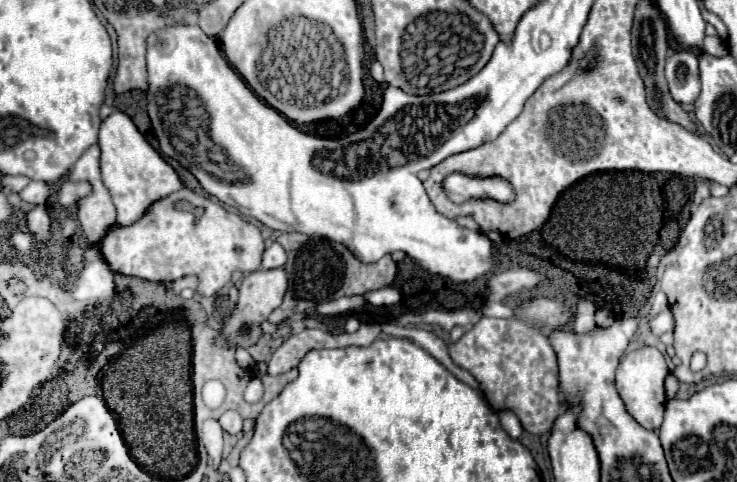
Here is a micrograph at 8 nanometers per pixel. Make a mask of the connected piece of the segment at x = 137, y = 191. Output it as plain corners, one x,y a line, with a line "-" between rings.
114,110
106,120
102,120
100,150
102,150
100,158
102,180
116,204
120,226
134,224
136,220
142,218
144,210
152,202
182,188
182,182
174,172
174,168
144,140
144,136
138,132
130,116
126,116
120,110

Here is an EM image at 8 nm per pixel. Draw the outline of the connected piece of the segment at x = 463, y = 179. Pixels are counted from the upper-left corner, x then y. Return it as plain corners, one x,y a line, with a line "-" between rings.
450,174
444,180
444,188
452,202
464,202
470,198
492,198
496,202
514,200
514,188
504,178
472,178
464,174

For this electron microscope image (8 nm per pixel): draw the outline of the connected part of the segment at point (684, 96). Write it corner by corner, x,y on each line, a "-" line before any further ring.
680,50
674,52
666,60
666,80
672,98
682,104
690,106
700,96
700,78
698,78
698,60
692,52

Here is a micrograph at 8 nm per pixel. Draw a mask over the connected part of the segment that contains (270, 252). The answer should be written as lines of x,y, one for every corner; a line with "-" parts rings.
272,244
264,250
262,254
262,268
264,270
272,270
272,268
282,268
286,262
286,252
284,248
280,248
280,244

